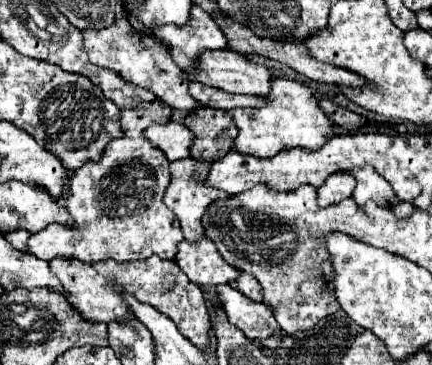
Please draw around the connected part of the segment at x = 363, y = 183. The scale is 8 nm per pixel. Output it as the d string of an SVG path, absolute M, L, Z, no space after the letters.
M365 167L365 169L357 169L357 171L351 171L357 179L357 187L353 191L353 199L359 203L359 205L365 205L367 201L375 201L377 205L381 207L387 207L391 209L393 205L397 205L397 195L393 191L393 187L389 187L389 183L377 175L373 171L373 167Z

